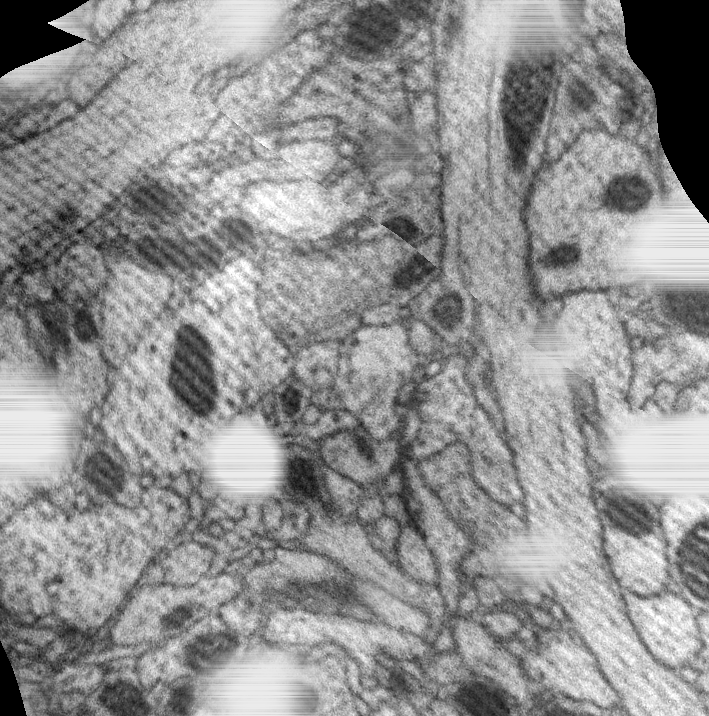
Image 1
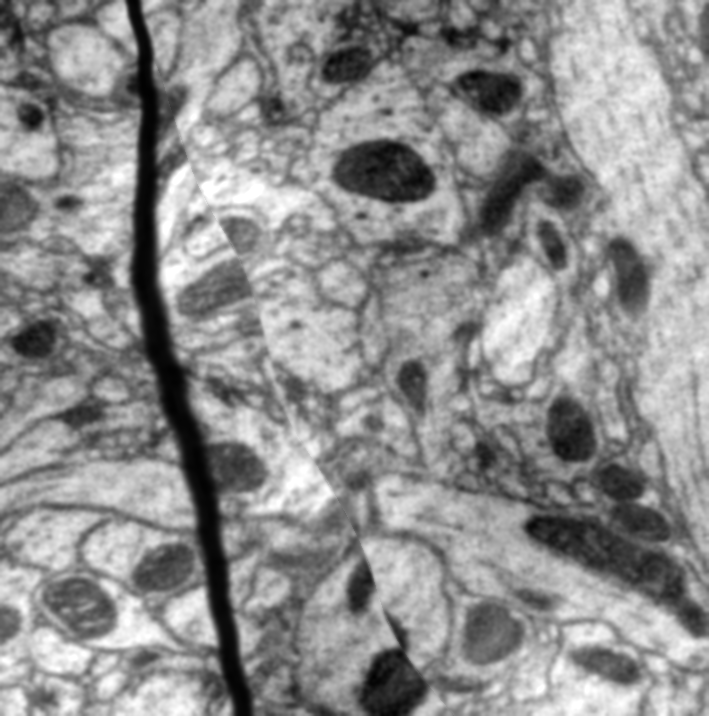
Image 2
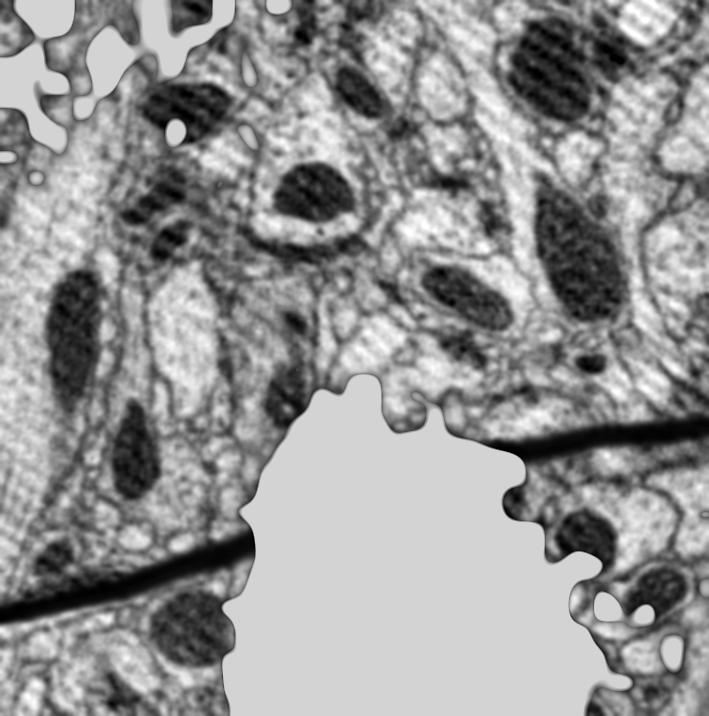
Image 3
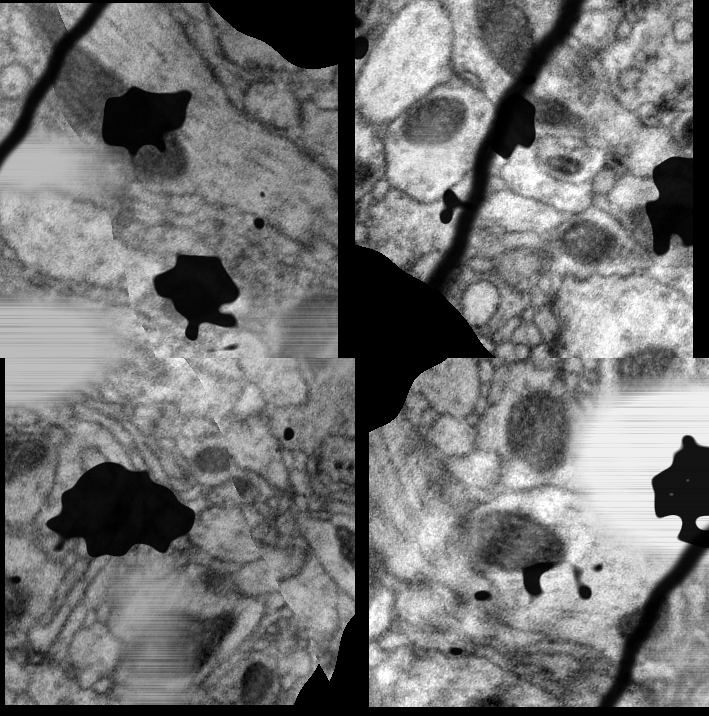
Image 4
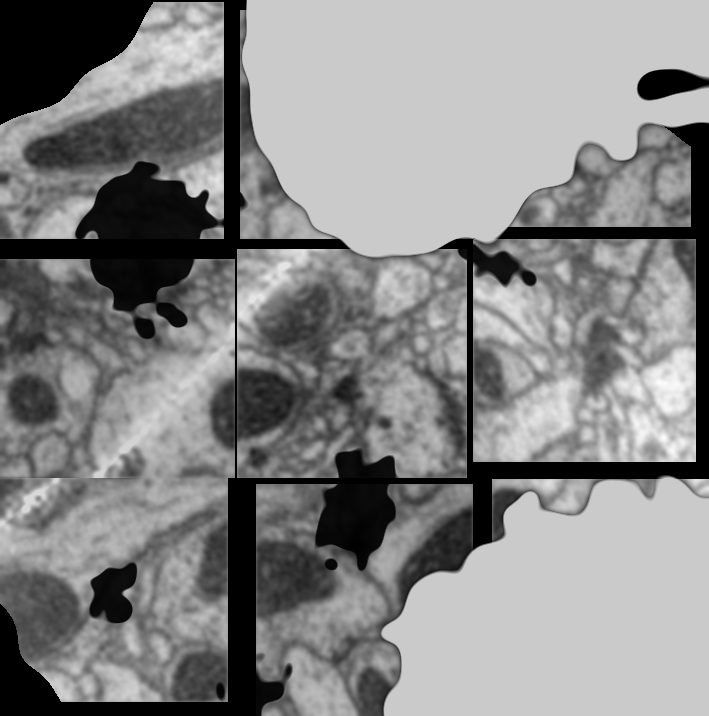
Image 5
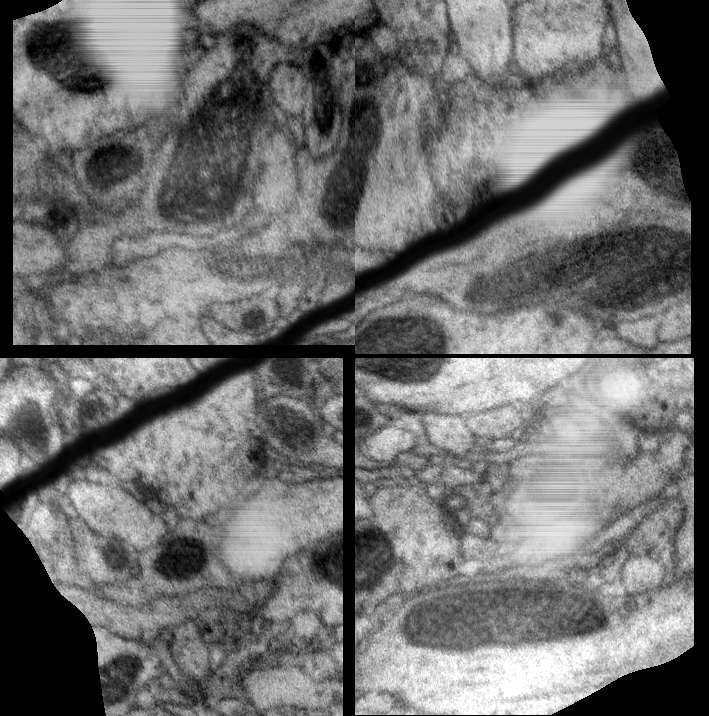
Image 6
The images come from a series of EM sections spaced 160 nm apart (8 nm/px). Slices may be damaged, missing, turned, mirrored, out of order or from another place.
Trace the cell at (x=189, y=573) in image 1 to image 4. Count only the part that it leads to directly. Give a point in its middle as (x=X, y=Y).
(x=234, y=535)

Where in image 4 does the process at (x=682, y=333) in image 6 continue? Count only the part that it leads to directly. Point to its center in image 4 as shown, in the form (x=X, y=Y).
(x=451, y=436)

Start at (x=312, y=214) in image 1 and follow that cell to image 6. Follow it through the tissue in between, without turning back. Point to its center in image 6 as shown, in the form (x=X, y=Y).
(x=283, y=518)

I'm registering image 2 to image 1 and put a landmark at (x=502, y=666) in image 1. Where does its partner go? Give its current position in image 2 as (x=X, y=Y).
(x=79, y=375)

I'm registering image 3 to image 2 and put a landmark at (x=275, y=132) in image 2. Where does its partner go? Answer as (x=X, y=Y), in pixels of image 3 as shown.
(x=409, y=163)

